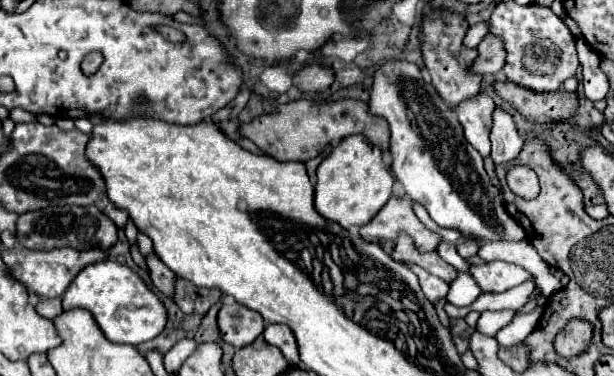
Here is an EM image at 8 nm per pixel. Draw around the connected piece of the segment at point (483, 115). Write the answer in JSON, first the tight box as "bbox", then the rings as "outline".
{"bbox":[456,94,494,158],"outline":[[[480,94],[476,100],[468,100],[468,104],[460,104],[456,108],[458,120],[464,128],[466,140],[482,154],[482,158],[490,156],[490,130],[492,130],[492,112],[494,102],[490,96]]]}

